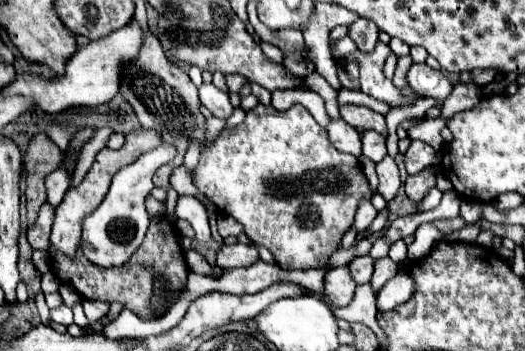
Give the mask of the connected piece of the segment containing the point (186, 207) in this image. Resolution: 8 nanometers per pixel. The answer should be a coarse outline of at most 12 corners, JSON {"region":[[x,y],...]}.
{"region":[[181,195],[175,213],[166,216],[174,224],[179,219],[191,223],[199,241],[211,239],[205,205]]}

